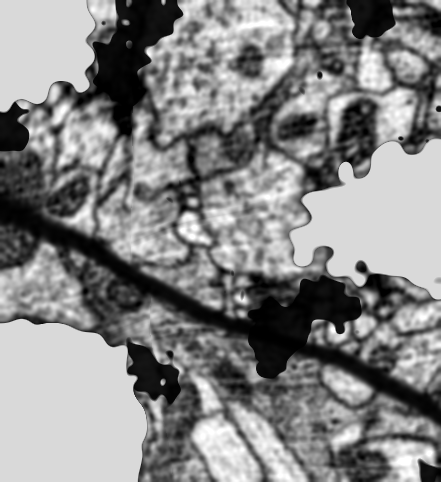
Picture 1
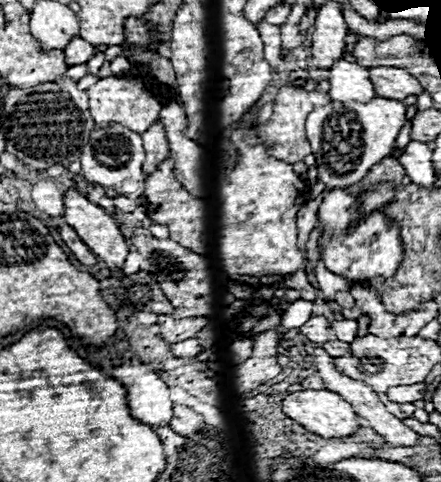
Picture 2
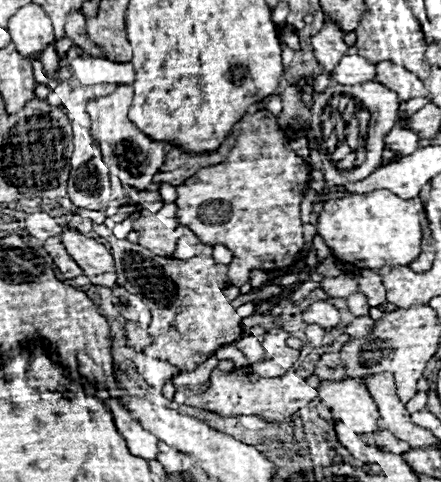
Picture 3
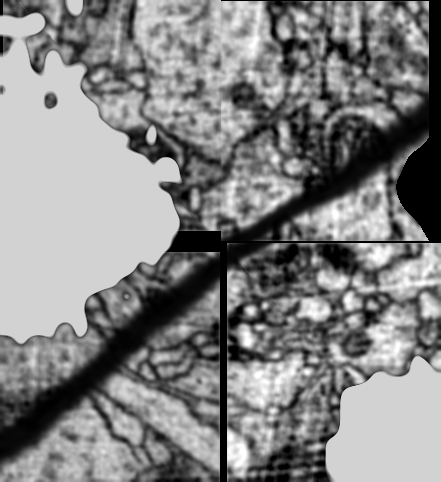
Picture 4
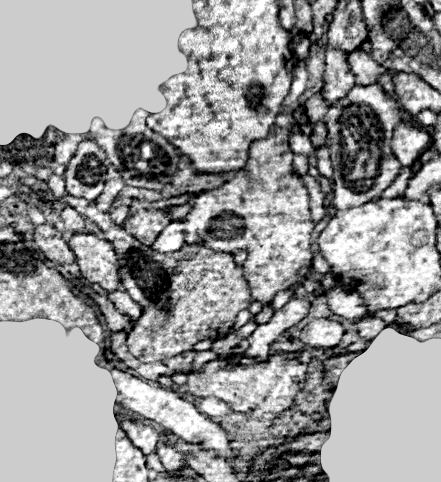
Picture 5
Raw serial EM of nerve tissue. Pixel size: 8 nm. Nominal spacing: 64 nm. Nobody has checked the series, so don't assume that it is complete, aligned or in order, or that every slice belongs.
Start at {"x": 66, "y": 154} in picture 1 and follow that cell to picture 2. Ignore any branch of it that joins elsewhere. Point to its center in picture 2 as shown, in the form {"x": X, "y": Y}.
{"x": 124, "y": 102}

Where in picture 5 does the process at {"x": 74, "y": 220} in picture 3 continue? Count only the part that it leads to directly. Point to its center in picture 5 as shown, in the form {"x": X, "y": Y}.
{"x": 74, "y": 222}

